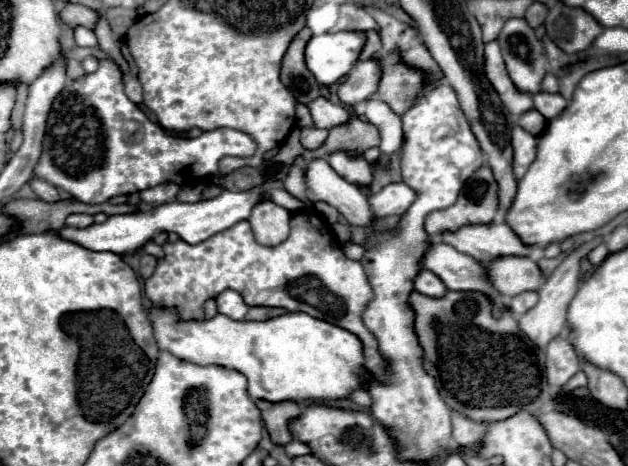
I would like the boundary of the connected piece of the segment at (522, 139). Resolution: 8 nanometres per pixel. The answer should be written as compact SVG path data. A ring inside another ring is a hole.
M520 126L512 130L512 146L514 146L514 176L520 180L528 166L536 160L536 136L524 132Z

